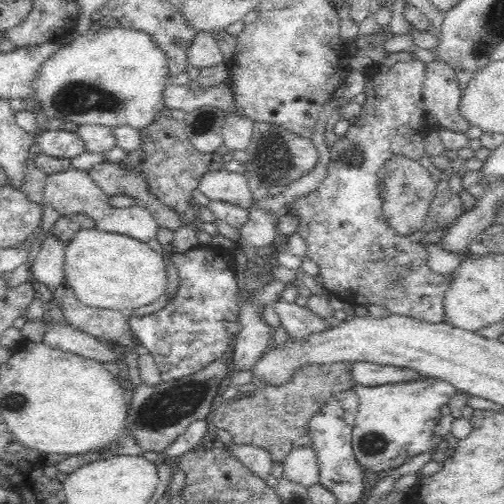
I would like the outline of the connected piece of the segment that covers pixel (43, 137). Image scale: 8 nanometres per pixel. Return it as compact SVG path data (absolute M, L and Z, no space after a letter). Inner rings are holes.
M72 129L48 130L41 132L35 138L36 144L45 155L58 158L76 158L84 154L84 143Z

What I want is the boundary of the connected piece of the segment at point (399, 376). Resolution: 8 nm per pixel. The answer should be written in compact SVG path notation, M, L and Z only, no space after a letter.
M371 362L351 363L349 369L352 378L362 386L380 386L423 379L423 376L415 370L390 365L377 365Z

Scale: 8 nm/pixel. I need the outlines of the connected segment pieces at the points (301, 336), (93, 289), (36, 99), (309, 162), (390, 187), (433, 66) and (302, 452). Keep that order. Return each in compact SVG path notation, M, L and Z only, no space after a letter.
M280 297L273 306L282 326L294 341L301 343L312 334L322 334L330 328L324 319L312 313L307 306L298 305L296 301L287 302Z
M80 230L66 246L64 274L67 286L77 296L77 299L92 308L121 310L128 314L140 306L156 302L167 290L167 276L163 256L154 252L148 244L139 242L128 235L114 234L100 230Z
M120 26L108 29L102 28L100 31L94 33L91 33L90 31L86 34L78 35L75 40L73 40L72 44L60 47L54 55L43 62L43 65L40 65L35 79L31 84L31 87L35 92L33 94L32 106L36 109L34 112L41 110L45 116L48 116L49 118L61 118L72 127L77 125L100 125L110 128L127 126L139 132L139 130L151 125L155 116L166 109L165 102L163 102L163 92L165 91L165 86L168 83L172 83L171 79L167 77L167 66L167 56L160 50L160 48L158 48L158 46L156 46L156 43L149 37L149 34L146 34L145 32Z
M254 123L253 135L244 151L242 163L246 175L256 176L266 187L282 186L286 189L294 180L309 174L317 160L318 151L309 138L298 136L276 124Z
M393 154L378 171L378 180L384 185L380 197L382 197L383 214L388 225L399 236L410 236L422 230L430 206L436 198L436 183L427 168L402 154Z
M436 60L427 64L421 98L429 120L436 119L444 129L466 133L470 126L459 113L462 93L454 68Z
M296 446L284 460L283 466L283 476L290 482L306 488L319 482L319 465L311 446Z

